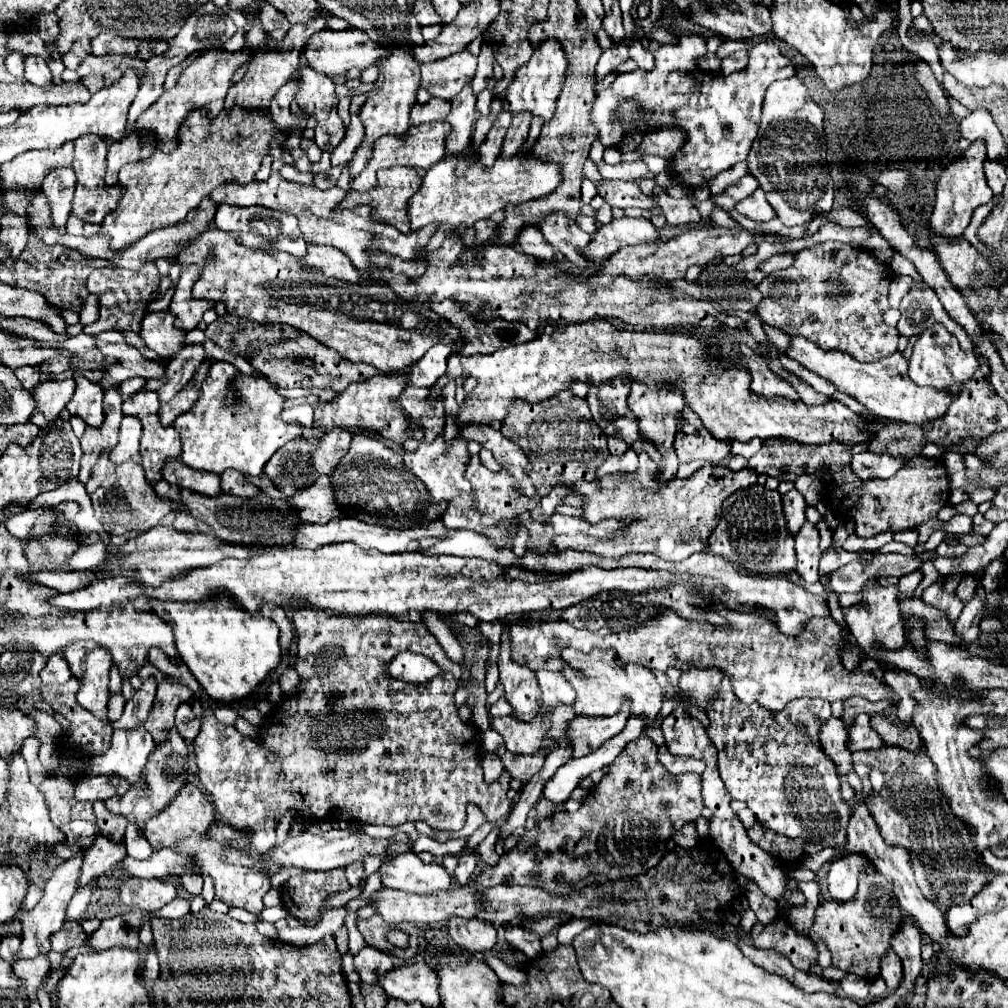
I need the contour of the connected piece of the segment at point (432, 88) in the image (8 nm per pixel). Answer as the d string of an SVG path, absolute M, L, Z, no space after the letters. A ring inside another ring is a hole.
M463 49L447 61L435 61L435 65L421 65L421 87L433 97L453 99L465 83L475 75L477 57Z

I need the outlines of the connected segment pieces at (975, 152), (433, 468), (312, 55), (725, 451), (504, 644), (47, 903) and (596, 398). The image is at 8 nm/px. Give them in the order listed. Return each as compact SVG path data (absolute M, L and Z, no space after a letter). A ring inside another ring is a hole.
M981 141L971 143L957 159L953 159L941 173L935 187L935 205L929 217L929 229L945 237L961 237L971 221L973 211L991 201L993 193L983 177L983 163L987 159L987 147Z
M437 435L437 439L433 443L417 447L415 451L405 451L403 459L405 459L407 471L417 475L423 481L423 485L429 489L429 493L431 493L429 503L433 503L433 505L439 505L441 501L449 503L453 495L459 495L459 493L465 493L471 489L471 483L463 477L465 463L469 461L467 441L463 437L455 437L455 441L445 441L443 435Z
M325 27L325 29L311 35L311 39L307 41L307 51L303 55L305 55L307 65L311 69L315 69L317 73L323 73L323 75L329 75L329 77L341 77L353 67L367 69L367 67L375 65L379 57L387 55L385 45L387 45L387 41L371 41L367 37L367 33L357 31L357 29L333 31L333 29Z
M685 406L681 413L687 423L696 427L696 431L693 435L685 435L679 427L677 439L675 439L675 449L679 461L681 463L691 463L691 461L721 463L729 455L731 443L711 437L699 417L693 414L694 412L688 406Z
M509 629L501 635L501 649L499 649L499 679L505 687L505 697L513 707L513 715L523 721L531 721L541 709L541 689L537 677L531 669L511 661L511 647L509 647Z
M83 853L67 859L65 863L61 863L61 867L57 867L51 875L51 879L47 881L45 885L45 893L43 893L43 899L33 907L33 911L21 915L21 925L23 925L23 931L21 931L21 947L19 951L15 953L17 959L31 959L31 957L39 957L39 955L47 955L51 951L51 945L49 945L49 937L51 933L59 931L65 923L65 909L71 901L71 897L75 895L77 887L79 887L79 875L81 875L81 863L83 863Z
M615 377L615 381L605 381L603 385L589 385L587 393L587 403L597 425L605 429L607 435L621 437L627 445L637 441L637 425L623 421L631 413L627 409L629 389L631 381L627 381L627 377Z

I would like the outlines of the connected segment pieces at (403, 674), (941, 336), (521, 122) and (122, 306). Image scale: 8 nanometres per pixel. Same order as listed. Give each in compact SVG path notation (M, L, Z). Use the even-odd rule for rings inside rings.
M403 651L403 653L395 655L395 659L389 663L387 673L389 673L389 677L403 679L403 681L417 683L417 685L423 685L429 679L443 675L443 671L429 657L411 653L411 651Z
M933 325L931 329L925 329L923 333L919 333L917 341L913 343L913 355L909 361L909 377L921 387L927 385L933 389L953 389L955 385L969 381L977 369L979 369L979 361L975 353L963 351L959 347L957 337L949 333L945 325Z
M515 113L513 115L513 123L505 135L503 149L501 149L503 157L511 157L517 153L517 149L521 147L521 143L525 141L525 137L529 133L529 123L531 123L531 117L527 117L527 113Z
M147 263L139 271L119 267L93 270L89 275L89 281L87 281L87 289L89 289L89 293L99 297L101 315L93 325L87 325L83 331L89 333L89 335L97 335L97 333L107 331L107 329L139 331L141 317L145 315L145 305L153 301L151 293L157 291L157 285L159 285L159 277L157 277L155 263Z

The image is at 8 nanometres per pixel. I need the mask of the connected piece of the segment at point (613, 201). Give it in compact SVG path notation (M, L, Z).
M603 181L597 185L599 195L611 205L619 209L627 207L641 207L647 205L651 199L639 191L637 183L625 183L625 181Z

